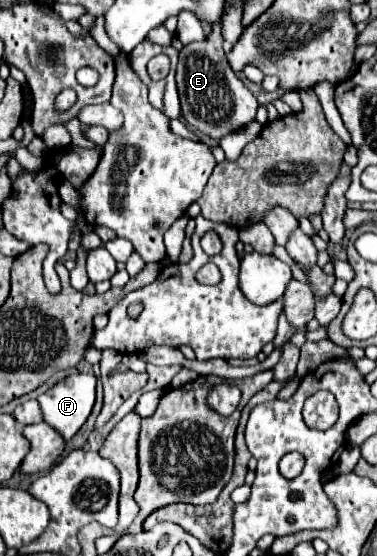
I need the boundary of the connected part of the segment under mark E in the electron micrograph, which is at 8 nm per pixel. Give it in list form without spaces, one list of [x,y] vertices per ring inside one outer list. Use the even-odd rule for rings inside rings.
[[[220,18],[216,24],[212,24],[212,30],[210,34],[206,34],[206,40],[188,44],[180,50],[180,60],[176,70],[182,116],[194,130],[214,140],[218,140],[220,136],[232,130],[238,130],[246,122],[252,122],[258,110],[258,100],[228,66],[222,42],[224,36],[222,36],[222,18]]]

